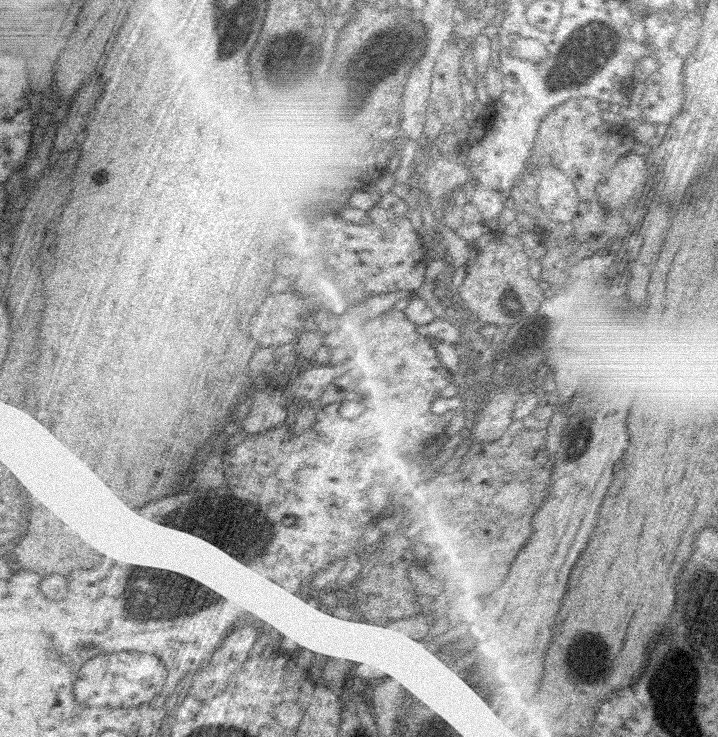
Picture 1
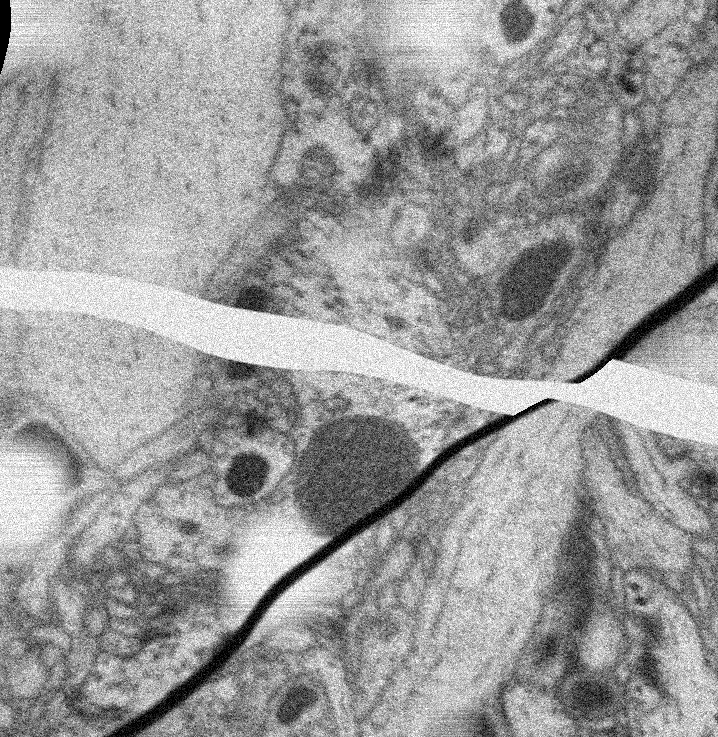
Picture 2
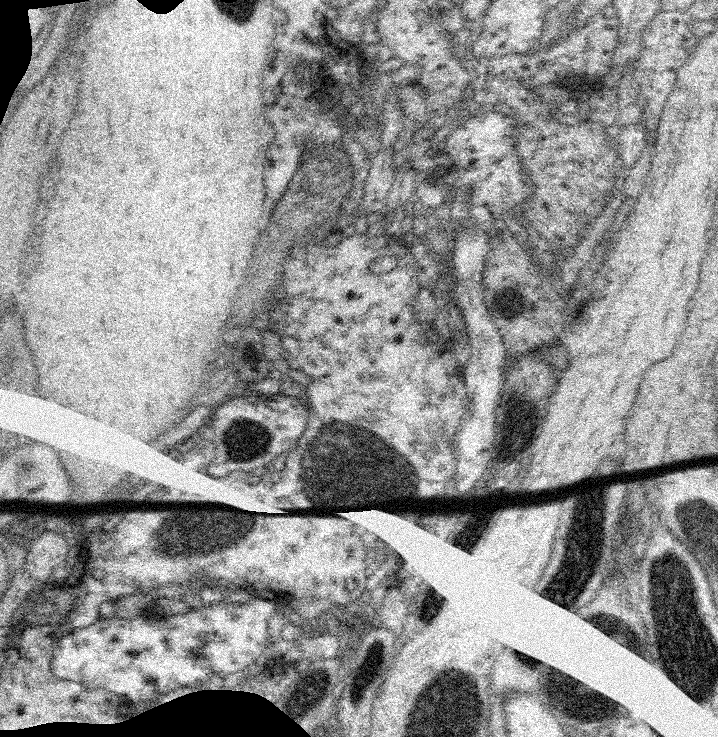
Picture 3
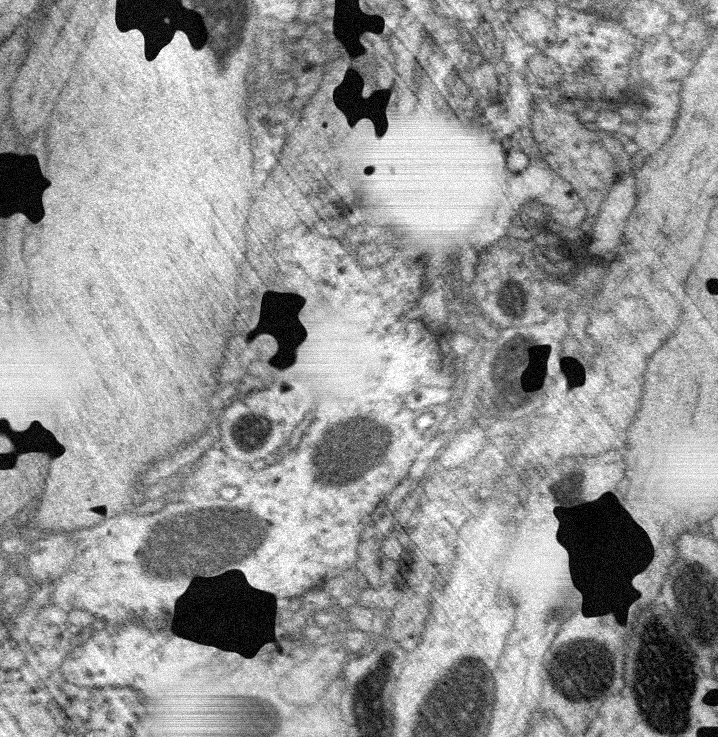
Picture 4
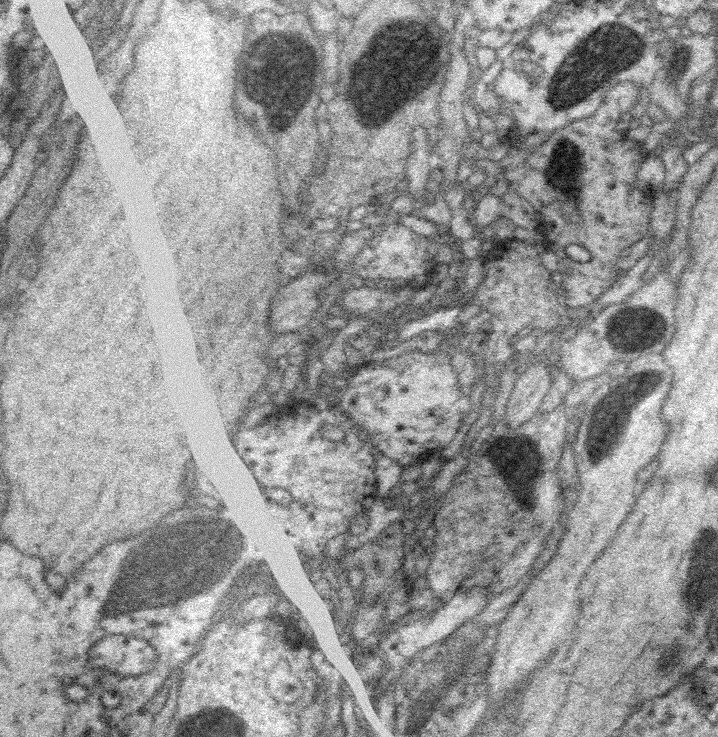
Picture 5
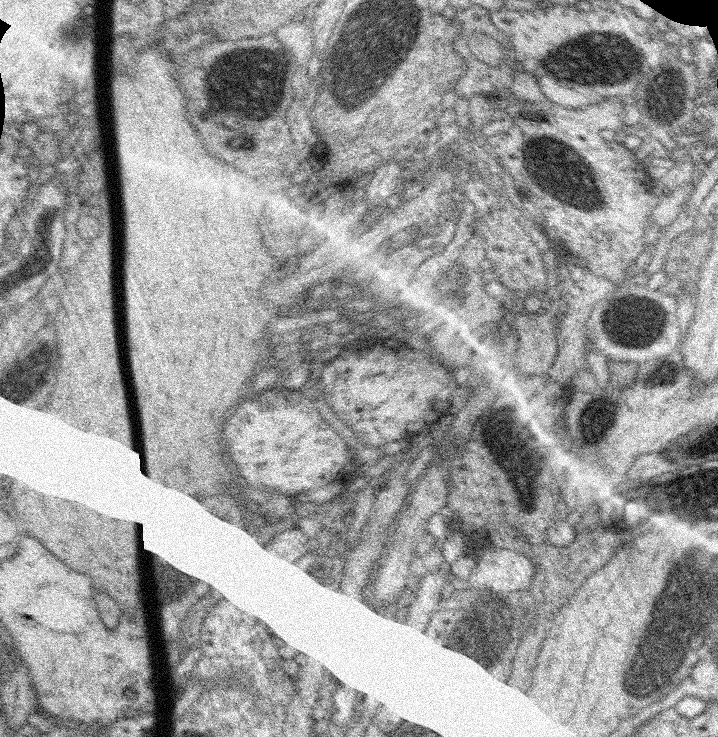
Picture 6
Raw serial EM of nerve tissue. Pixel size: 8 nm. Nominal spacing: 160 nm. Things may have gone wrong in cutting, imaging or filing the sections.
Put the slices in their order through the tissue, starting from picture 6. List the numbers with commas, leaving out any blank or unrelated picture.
6, 5, 1, 4, 3, 2

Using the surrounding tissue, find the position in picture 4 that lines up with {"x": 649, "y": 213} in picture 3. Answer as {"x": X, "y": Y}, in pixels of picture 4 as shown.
{"x": 646, "y": 196}

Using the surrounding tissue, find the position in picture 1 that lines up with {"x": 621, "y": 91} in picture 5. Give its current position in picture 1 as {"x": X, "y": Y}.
{"x": 613, "y": 78}

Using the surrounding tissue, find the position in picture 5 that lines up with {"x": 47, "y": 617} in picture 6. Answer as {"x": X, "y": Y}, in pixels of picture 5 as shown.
{"x": 0, "y": 617}

